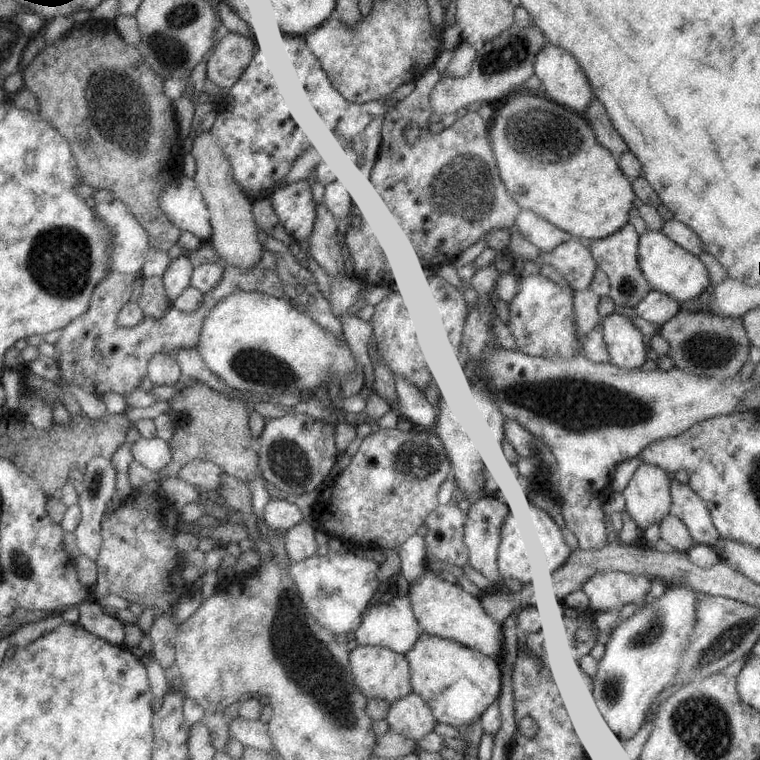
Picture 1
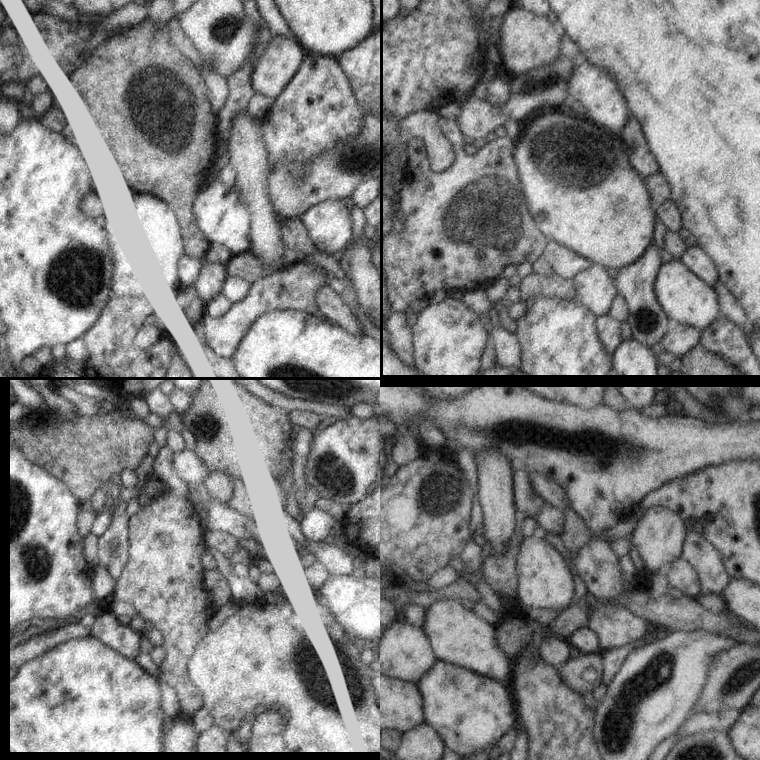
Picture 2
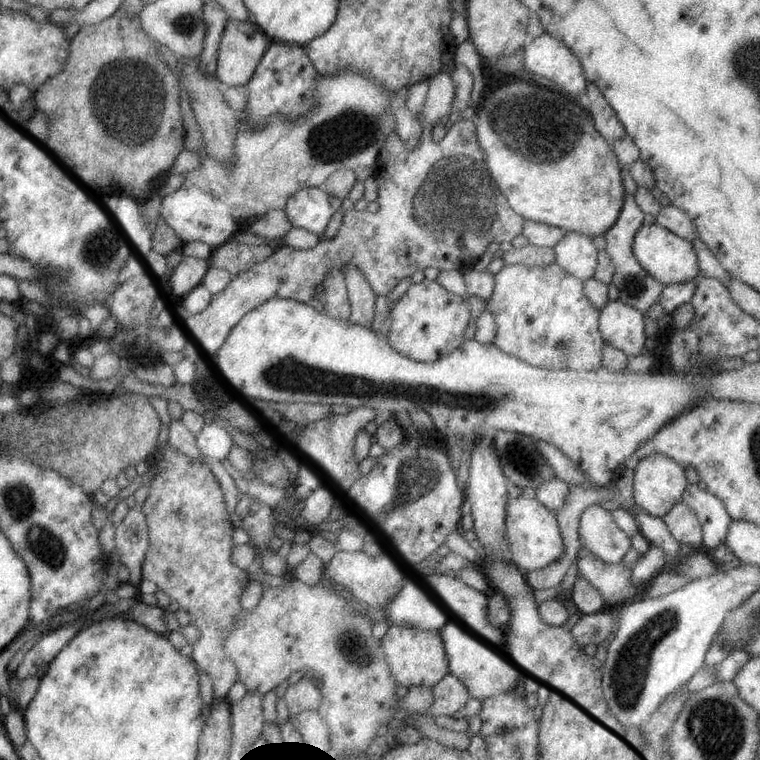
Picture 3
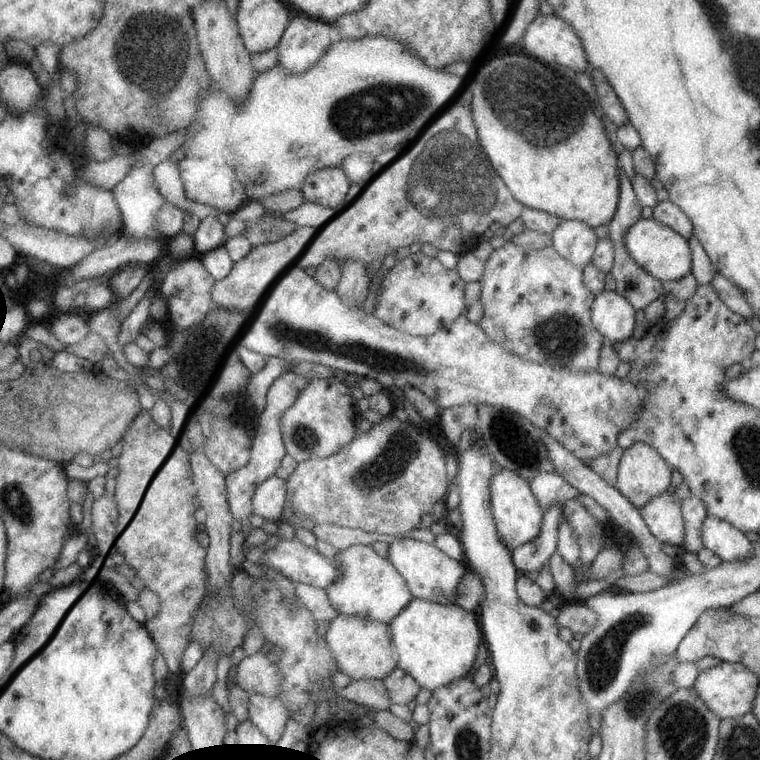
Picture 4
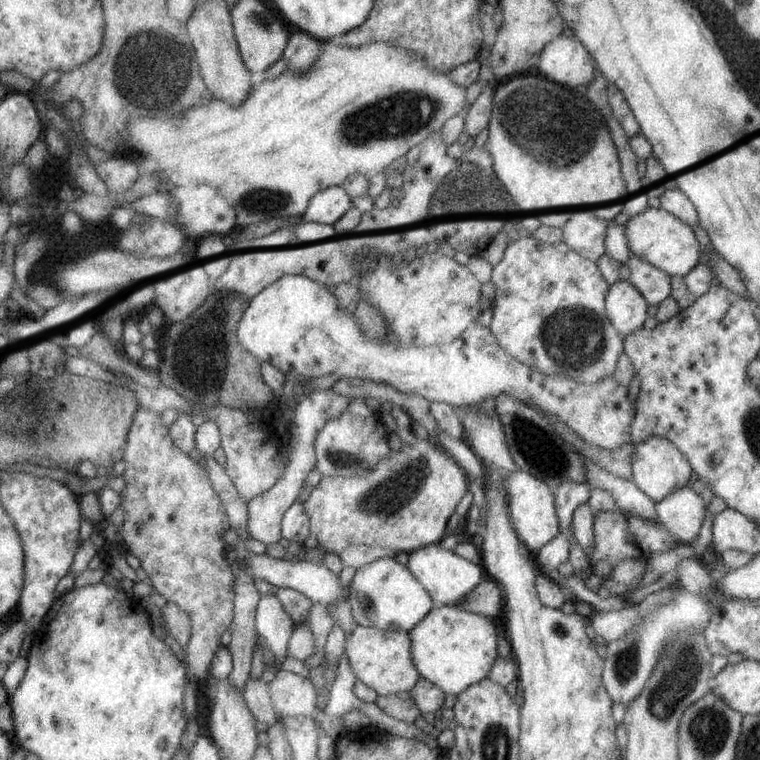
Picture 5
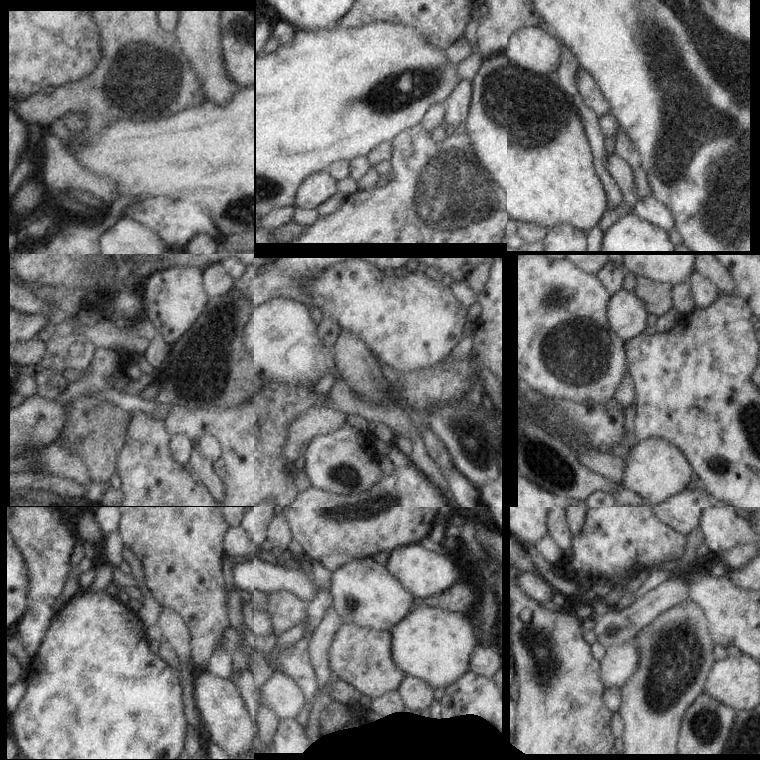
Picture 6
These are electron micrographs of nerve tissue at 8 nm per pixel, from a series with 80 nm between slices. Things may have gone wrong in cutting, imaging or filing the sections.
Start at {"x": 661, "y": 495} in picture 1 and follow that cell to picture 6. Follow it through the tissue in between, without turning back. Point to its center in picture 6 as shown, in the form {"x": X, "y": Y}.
{"x": 655, "y": 470}

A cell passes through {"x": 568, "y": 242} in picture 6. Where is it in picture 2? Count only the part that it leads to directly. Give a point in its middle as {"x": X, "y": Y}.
{"x": 594, "y": 289}

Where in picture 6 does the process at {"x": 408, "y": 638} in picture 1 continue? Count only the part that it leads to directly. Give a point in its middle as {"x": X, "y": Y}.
{"x": 365, "y": 594}

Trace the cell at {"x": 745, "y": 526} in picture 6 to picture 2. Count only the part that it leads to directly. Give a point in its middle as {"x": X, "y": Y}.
{"x": 756, "y": 605}

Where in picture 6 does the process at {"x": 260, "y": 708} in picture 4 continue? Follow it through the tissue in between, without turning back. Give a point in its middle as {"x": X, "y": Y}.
{"x": 290, "y": 746}

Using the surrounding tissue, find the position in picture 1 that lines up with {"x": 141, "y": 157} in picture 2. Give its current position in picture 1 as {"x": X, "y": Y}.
{"x": 99, "y": 150}

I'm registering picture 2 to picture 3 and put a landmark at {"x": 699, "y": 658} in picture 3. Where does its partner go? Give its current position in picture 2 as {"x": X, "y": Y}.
{"x": 695, "y": 706}

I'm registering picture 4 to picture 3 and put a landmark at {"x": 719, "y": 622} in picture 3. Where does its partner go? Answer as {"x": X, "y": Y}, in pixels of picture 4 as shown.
{"x": 690, "y": 626}

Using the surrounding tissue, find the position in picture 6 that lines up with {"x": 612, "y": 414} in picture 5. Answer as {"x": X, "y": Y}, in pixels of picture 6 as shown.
{"x": 611, "y": 424}

